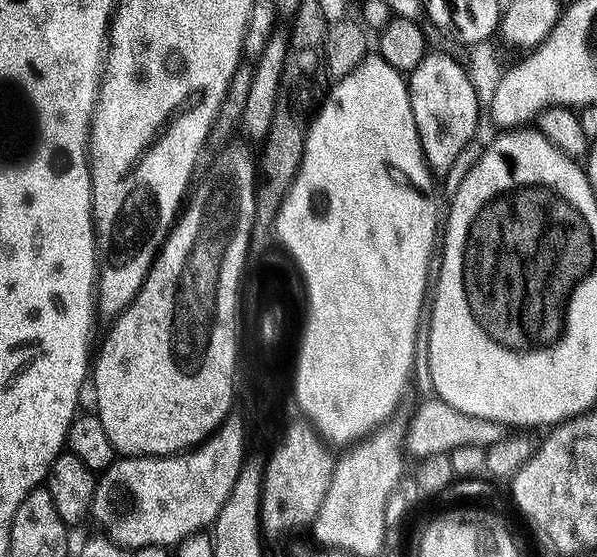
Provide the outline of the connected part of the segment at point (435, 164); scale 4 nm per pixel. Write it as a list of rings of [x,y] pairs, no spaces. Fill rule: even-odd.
[[[427,53],[415,69],[408,72],[407,82],[409,85],[409,100],[411,101],[411,113],[415,117],[415,129],[419,133],[421,148],[425,154],[425,160],[429,170],[434,176],[445,175],[461,159],[465,146],[474,142],[473,134],[476,131],[476,121],[482,113],[479,101],[476,99],[475,85],[469,76],[466,64],[449,55],[433,55]]]

